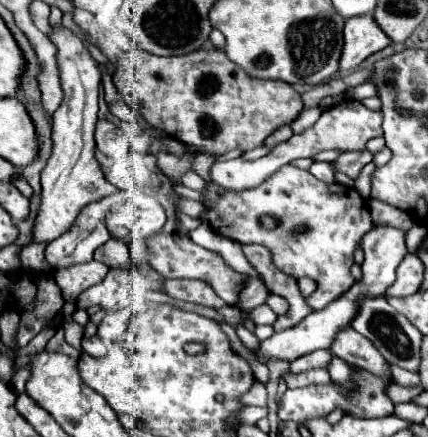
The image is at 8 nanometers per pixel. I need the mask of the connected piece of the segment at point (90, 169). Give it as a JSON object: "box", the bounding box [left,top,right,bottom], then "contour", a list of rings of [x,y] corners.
{"box":[34,27,116,241],"contour":[[[50,27],[50,41],[56,43],[56,61],[60,69],[60,85],[64,99],[52,117],[54,153],[42,171],[42,205],[34,221],[34,241],[52,241],[66,233],[76,221],[82,207],[100,201],[116,189],[104,179],[100,165],[94,157],[96,143],[94,131],[98,121],[98,95],[102,73],[98,61],[90,55],[86,43],[66,27]]]}

